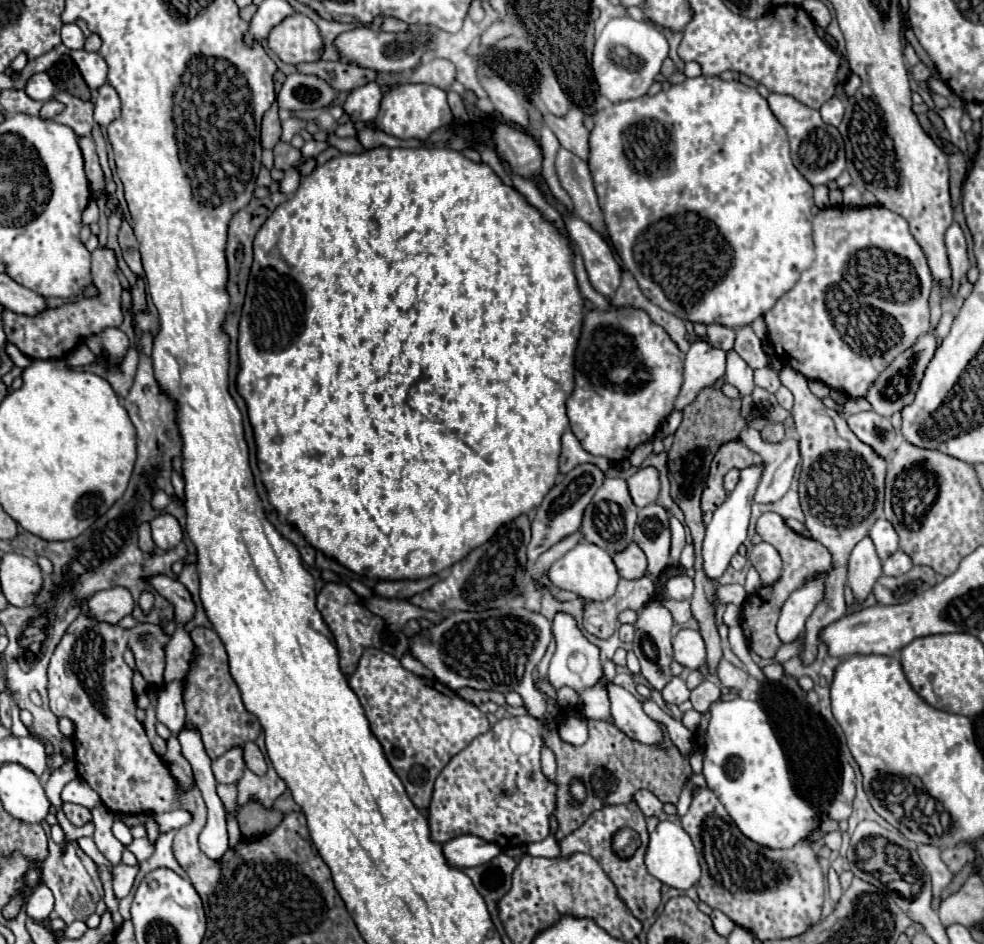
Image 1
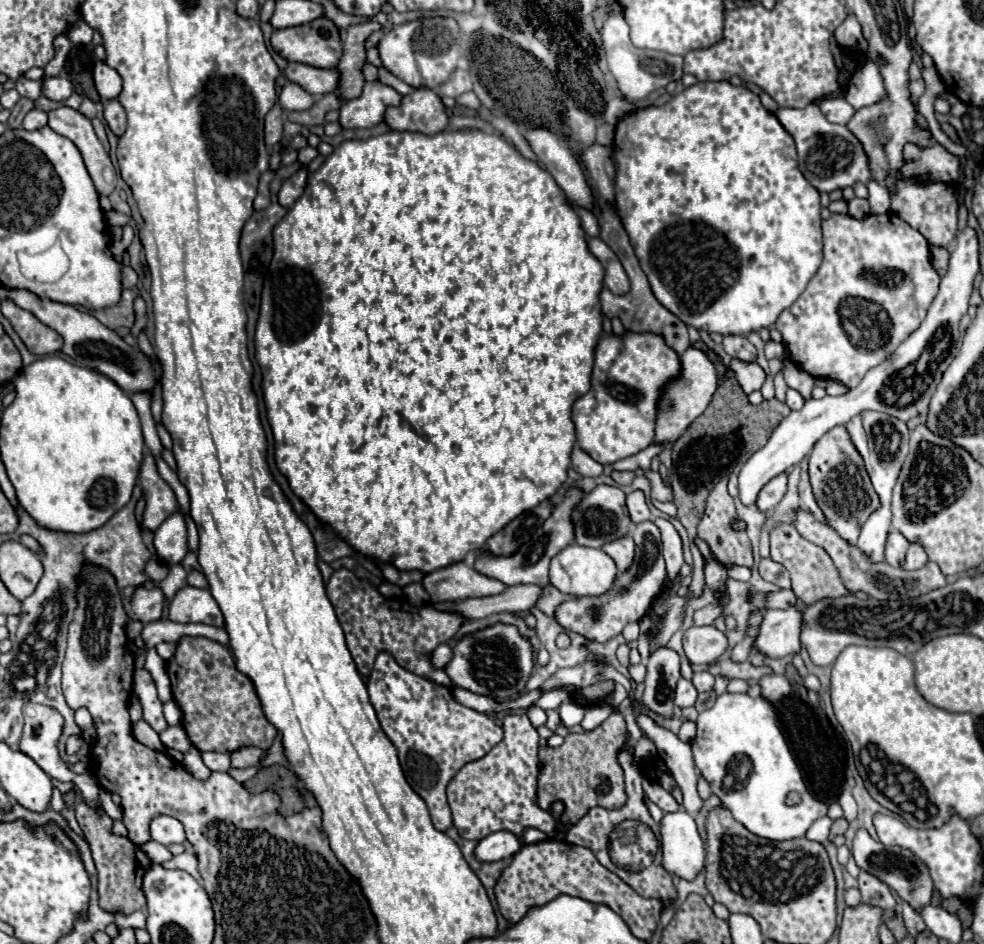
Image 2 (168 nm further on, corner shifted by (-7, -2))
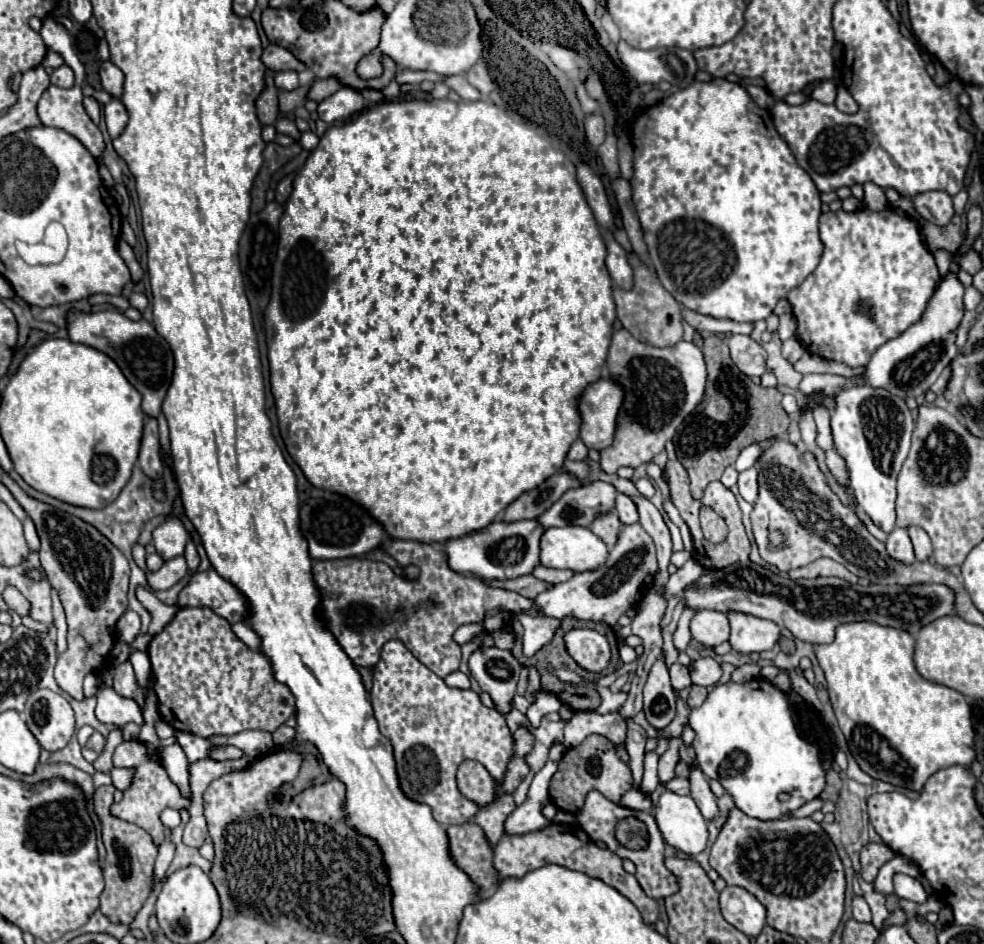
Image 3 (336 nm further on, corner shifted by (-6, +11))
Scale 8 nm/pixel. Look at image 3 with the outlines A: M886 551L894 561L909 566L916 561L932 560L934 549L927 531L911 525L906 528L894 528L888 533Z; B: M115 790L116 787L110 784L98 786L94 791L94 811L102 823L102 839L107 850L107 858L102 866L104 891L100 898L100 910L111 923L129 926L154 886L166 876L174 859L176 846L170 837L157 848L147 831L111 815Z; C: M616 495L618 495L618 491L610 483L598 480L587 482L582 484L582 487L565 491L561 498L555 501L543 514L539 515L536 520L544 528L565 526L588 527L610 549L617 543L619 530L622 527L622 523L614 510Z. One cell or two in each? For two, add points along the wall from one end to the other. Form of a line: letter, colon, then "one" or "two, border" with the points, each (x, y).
A: two, border (906, 528), (912, 544), (916, 560)
B: two, border (158, 848), (153, 867), (153, 882), (155, 884)
C: two, border (613, 510), (600, 513), (588, 525), (588, 528)

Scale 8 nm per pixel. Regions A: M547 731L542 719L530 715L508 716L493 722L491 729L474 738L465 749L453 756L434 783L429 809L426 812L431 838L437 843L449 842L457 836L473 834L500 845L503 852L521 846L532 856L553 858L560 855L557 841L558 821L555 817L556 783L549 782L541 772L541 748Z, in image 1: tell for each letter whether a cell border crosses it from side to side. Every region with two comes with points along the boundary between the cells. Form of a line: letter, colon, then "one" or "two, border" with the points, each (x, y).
A: two, border (553, 813), (548, 817), (548, 832), (546, 835), (538, 841), (528, 843), (524, 848)

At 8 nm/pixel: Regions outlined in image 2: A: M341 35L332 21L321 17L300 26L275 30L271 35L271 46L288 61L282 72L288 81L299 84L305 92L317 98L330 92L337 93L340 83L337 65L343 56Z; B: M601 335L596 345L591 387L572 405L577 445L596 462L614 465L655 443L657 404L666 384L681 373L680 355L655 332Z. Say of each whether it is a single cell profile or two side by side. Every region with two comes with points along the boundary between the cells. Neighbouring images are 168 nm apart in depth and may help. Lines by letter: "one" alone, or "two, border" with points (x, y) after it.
A: two, border (288, 61), (308, 63), (316, 67), (336, 67)
B: one

